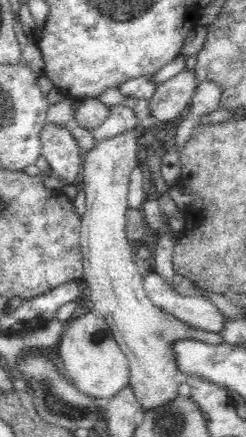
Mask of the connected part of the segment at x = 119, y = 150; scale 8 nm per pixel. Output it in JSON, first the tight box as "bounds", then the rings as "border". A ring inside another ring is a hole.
{"bounds":[80,126,224,410],"border":[[[139,126],[119,133],[110,139],[102,140],[90,152],[84,152],[84,192],[86,192],[86,213],[81,217],[80,243],[82,246],[82,261],[84,266],[83,281],[88,282],[92,310],[102,316],[110,326],[115,340],[129,361],[129,386],[134,390],[134,397],[142,401],[144,409],[156,410],[158,406],[172,402],[178,394],[178,385],[174,377],[180,374],[176,371],[177,358],[173,352],[173,343],[182,340],[200,340],[204,343],[224,343],[219,333],[210,333],[202,329],[188,329],[184,321],[174,321],[170,313],[158,309],[150,302],[143,277],[138,272],[135,262],[135,244],[131,243],[126,233],[127,193],[129,177],[132,171],[140,165],[138,154],[138,136],[142,133]]]}

